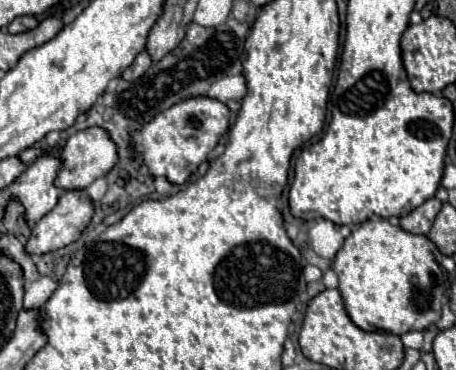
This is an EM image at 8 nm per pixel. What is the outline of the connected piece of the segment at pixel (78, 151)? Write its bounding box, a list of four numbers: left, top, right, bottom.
[55,126,117,190]

